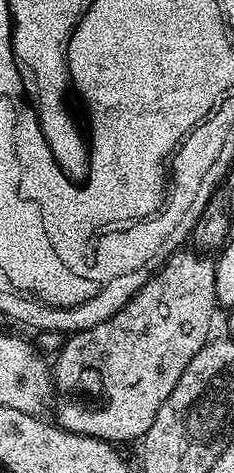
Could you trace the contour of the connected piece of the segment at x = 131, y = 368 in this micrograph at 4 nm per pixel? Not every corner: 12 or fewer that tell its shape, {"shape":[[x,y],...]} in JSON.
{"shape":[[178,251],[66,336],[61,428],[144,438],[210,340],[215,261]]}

